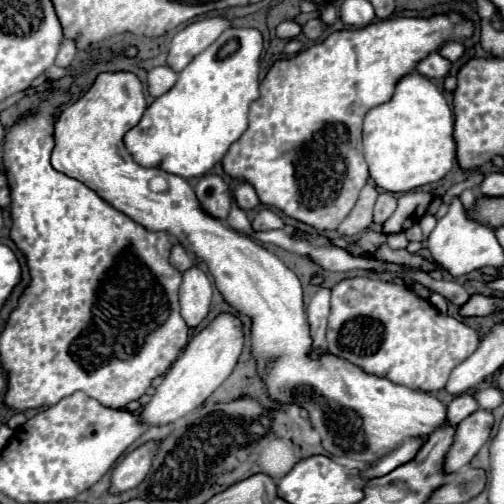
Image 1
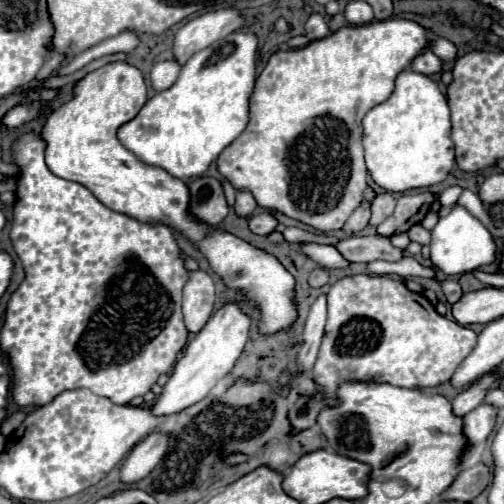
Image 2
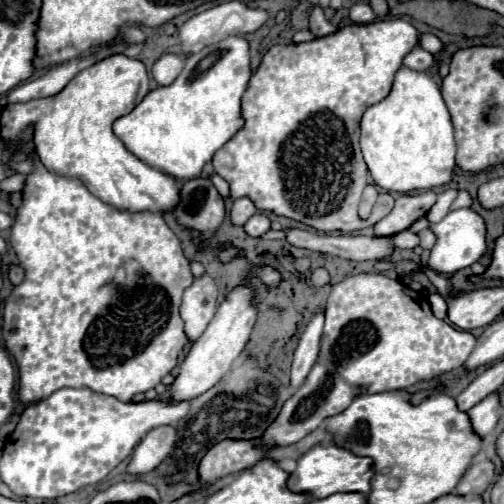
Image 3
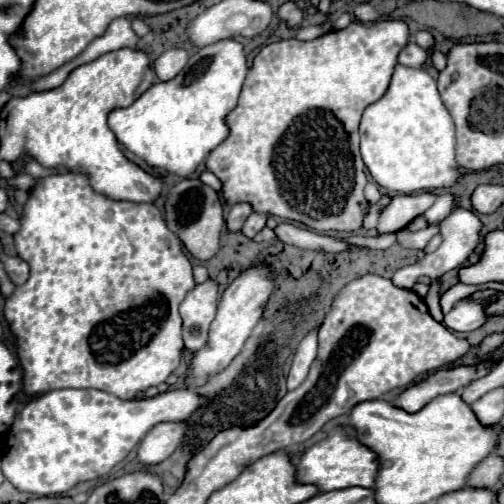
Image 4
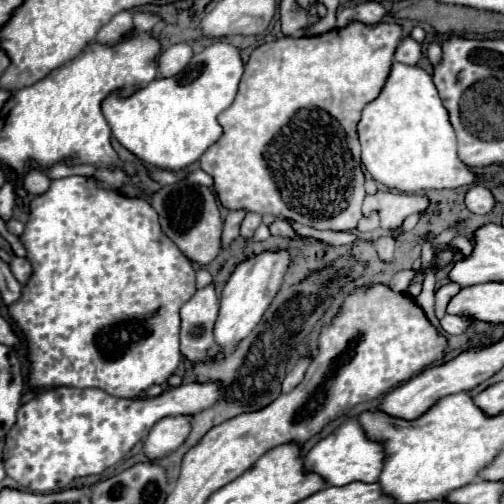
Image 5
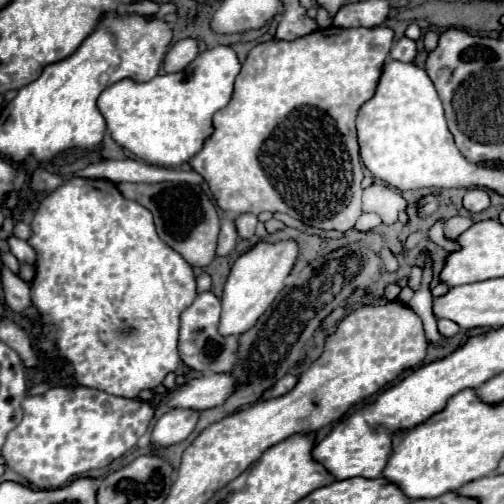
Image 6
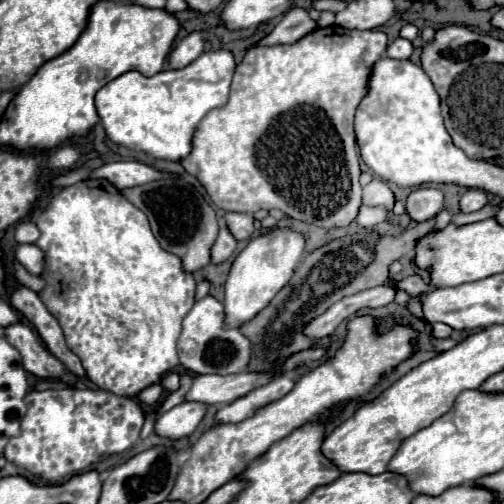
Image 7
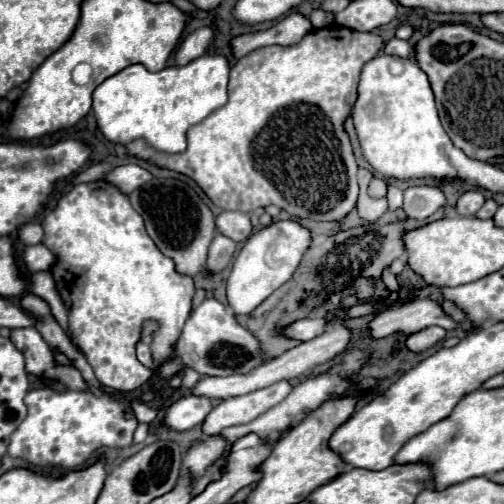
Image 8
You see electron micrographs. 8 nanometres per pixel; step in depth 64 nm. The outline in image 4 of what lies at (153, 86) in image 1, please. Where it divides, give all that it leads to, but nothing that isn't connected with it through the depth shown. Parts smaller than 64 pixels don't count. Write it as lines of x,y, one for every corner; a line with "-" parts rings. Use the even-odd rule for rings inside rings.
170,48
154,62
154,72
160,80
172,80
188,62
188,52
182,48

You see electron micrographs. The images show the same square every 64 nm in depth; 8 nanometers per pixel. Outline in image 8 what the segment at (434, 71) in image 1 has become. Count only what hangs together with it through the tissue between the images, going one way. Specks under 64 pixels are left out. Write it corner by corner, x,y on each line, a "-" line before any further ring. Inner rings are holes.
392,38
390,42
384,44
384,54
392,54
392,56
400,56
400,58
406,58
410,54
410,44
406,40
398,40
398,38

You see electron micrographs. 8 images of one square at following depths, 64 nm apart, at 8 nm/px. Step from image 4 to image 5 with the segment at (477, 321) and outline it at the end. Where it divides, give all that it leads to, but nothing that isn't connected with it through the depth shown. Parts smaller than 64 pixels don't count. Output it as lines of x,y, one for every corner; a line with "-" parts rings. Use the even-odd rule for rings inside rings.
446,314
446,316
440,320
440,328
442,328
446,334
462,334
462,332
468,330
470,326
472,326
472,320
460,318
460,316
450,316
450,314

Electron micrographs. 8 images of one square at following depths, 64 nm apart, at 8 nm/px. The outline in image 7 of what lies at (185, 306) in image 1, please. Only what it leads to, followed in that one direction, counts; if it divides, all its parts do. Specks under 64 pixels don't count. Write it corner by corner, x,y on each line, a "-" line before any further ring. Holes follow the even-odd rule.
204,296
194,304
182,322
182,334
178,338
180,364
194,374
238,374
252,358
252,344
240,332
240,328
224,326
224,306
212,296

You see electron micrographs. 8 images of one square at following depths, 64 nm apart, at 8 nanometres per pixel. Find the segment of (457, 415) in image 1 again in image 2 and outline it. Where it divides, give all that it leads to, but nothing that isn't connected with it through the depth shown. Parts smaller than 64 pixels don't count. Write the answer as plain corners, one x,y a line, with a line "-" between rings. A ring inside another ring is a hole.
490,372
488,376
482,376
480,380
476,380
476,384
470,384
466,390
462,390
454,400
452,400
452,408
454,414
464,416
470,410
474,410
476,406
480,406
484,402
484,396
492,390
492,386
498,382
500,374

